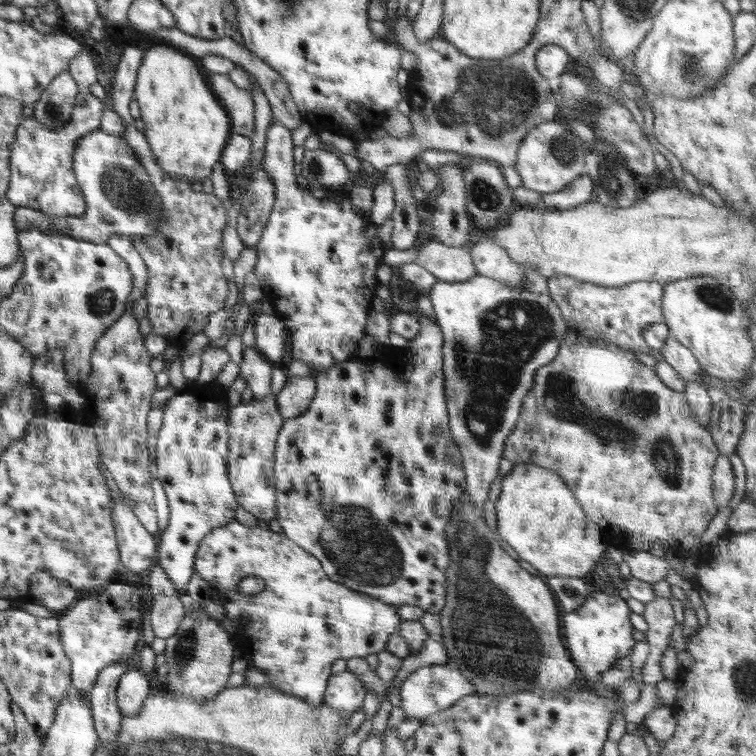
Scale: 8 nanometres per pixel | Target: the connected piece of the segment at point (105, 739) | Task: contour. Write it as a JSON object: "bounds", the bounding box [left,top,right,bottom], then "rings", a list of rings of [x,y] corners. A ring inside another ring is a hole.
{"bounds":[89,661,132,745],"rings":[[[116,661],[106,665],[90,691],[89,702],[99,744],[114,745],[120,731],[121,711],[117,706],[120,677],[128,671],[132,661]]]}

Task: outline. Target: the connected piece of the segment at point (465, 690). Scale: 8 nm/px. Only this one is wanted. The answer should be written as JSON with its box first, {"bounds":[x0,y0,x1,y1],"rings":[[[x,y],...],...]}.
{"bounds":[399,664,475,721],"rings":[[[448,664],[445,665],[430,665],[422,666],[415,670],[414,673],[409,675],[406,681],[403,683],[402,688],[399,689],[399,694],[401,697],[401,704],[404,711],[406,711],[406,720],[417,720],[420,718],[424,721],[426,718],[450,708],[458,700],[463,697],[475,695],[475,686],[471,684],[464,675],[455,668]]]}

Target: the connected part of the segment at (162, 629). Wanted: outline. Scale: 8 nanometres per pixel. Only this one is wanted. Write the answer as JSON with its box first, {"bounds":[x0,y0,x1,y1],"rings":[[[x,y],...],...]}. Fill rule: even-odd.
{"bounds":[150,595,185,640],"rings":[[[153,595],[150,609],[150,624],[156,638],[165,640],[174,635],[180,626],[185,612],[178,596]]]}

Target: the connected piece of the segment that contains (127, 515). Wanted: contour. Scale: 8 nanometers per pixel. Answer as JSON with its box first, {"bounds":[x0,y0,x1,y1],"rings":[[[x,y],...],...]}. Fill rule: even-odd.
{"bounds":[112,497,157,575],"rings":[[[112,497],[112,505],[112,520],[121,564],[132,574],[144,575],[156,564],[157,536],[142,526],[142,522],[122,498]]]}

